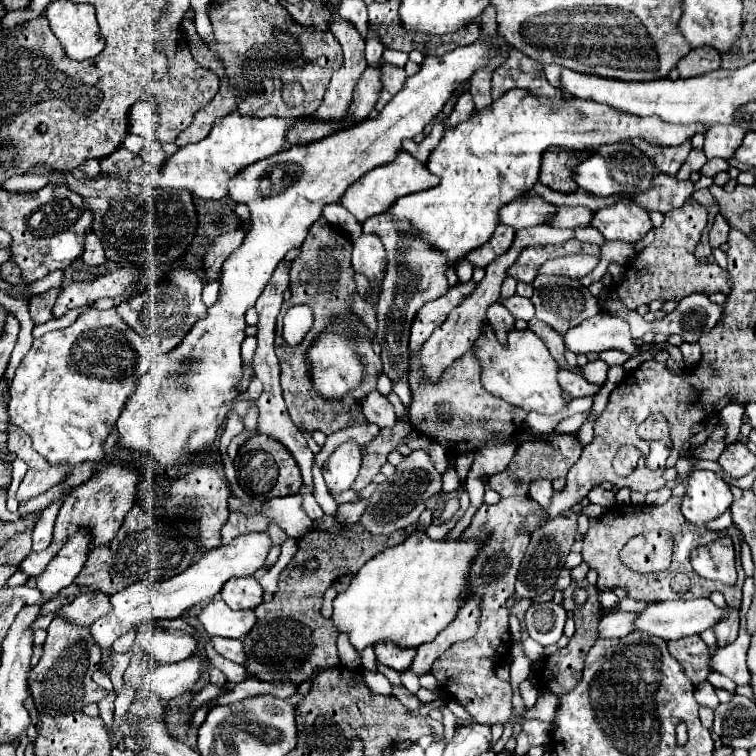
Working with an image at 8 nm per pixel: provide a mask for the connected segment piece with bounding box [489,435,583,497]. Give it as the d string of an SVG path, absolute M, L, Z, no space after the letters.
M555 435L551 443L541 443L541 441L525 441L523 445L517 447L517 453L509 467L503 473L497 473L489 477L489 487L497 491L501 497L511 497L511 495L527 495L529 483L533 479L561 479L567 475L567 471L577 463L581 457L583 445L573 437L573 435Z

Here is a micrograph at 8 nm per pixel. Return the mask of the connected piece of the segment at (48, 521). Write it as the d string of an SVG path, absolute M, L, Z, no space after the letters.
M57 501L57 503L49 505L41 513L41 517L39 517L39 521L37 521L35 529L33 529L33 551L43 551L43 549L47 549L51 545L51 541L53 541L53 525L55 525L57 513L61 509L61 503L63 501Z

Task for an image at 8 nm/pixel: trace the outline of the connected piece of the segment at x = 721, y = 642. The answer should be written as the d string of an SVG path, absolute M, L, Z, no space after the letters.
M729 613L729 617L721 623L717 623L717 627L713 627L715 637L717 637L717 647L725 647L729 643L733 643L737 639L739 633L739 617L737 613Z

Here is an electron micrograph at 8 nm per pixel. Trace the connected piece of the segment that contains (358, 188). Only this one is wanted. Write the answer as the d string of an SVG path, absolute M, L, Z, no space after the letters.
M401 149L397 157L395 157L395 161L381 165L381 167L369 171L369 173L365 173L365 177L361 177L361 181L357 181L357 185L353 185L353 189L347 189L345 197L341 197L341 205L345 209L349 209L355 215L357 221L363 223L365 219L369 219L373 215L385 213L399 197L431 189L437 183L439 183L439 179L433 177L421 161L417 161L407 151Z

